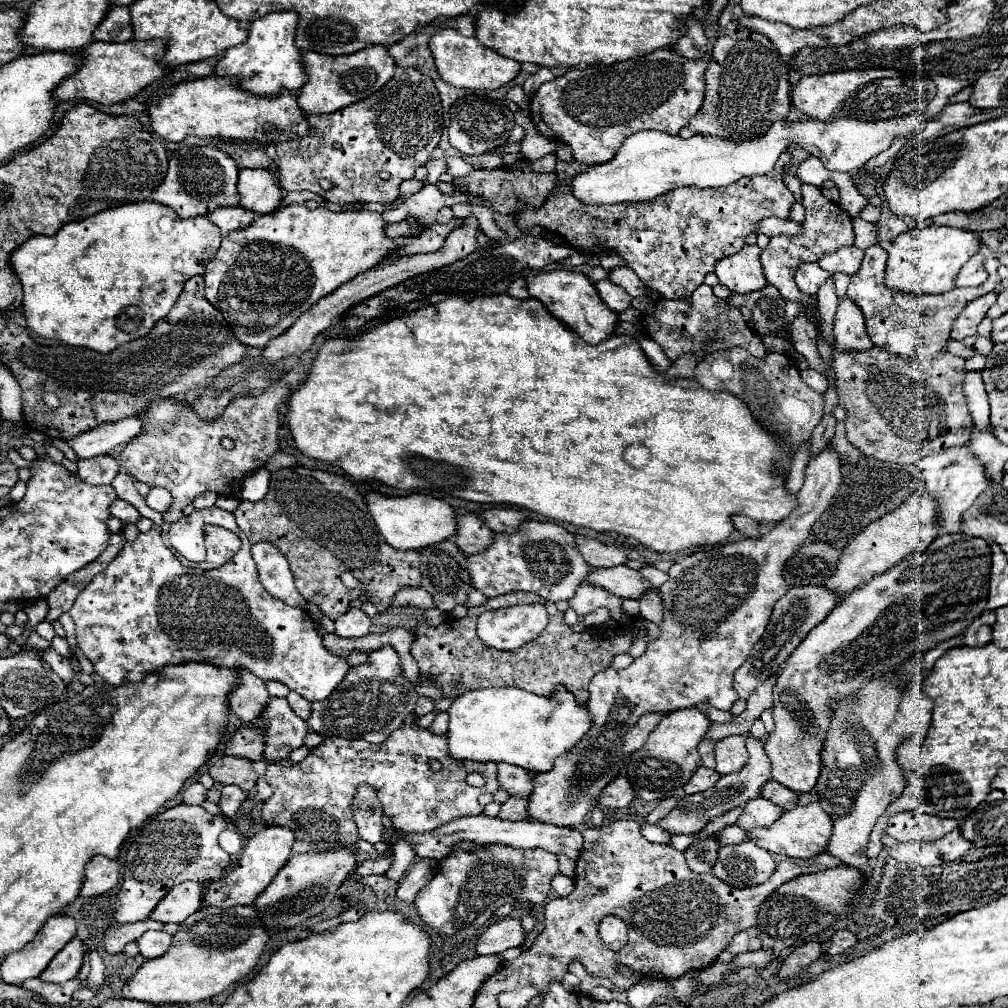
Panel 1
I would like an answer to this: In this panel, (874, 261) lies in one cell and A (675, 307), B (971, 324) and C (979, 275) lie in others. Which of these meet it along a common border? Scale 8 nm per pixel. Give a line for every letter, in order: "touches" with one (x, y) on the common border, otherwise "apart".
A: apart
B: touches (964, 307)
C: touches (987, 273)

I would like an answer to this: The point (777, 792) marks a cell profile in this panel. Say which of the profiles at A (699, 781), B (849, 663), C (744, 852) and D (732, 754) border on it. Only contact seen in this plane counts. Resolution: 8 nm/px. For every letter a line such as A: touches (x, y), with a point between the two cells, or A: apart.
A: apart
B: touches (786, 786)
C: apart
D: apart

